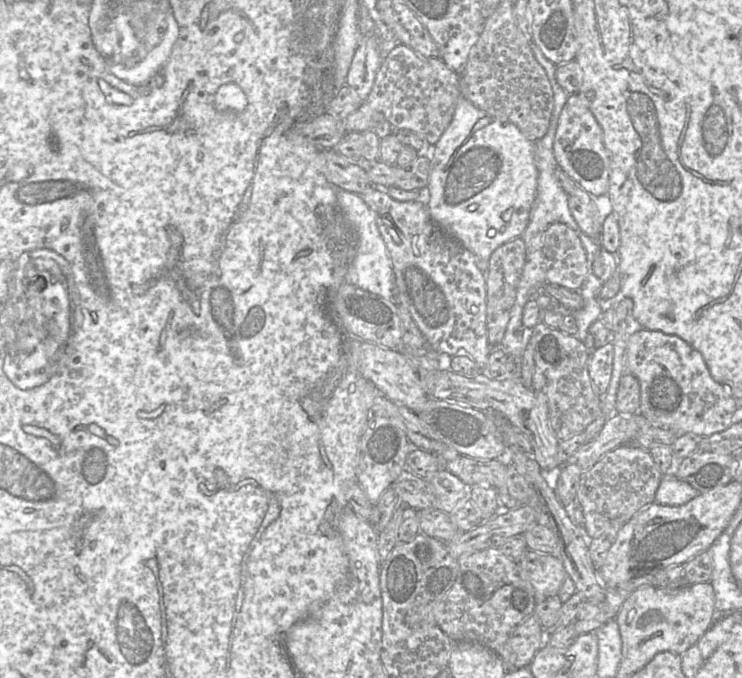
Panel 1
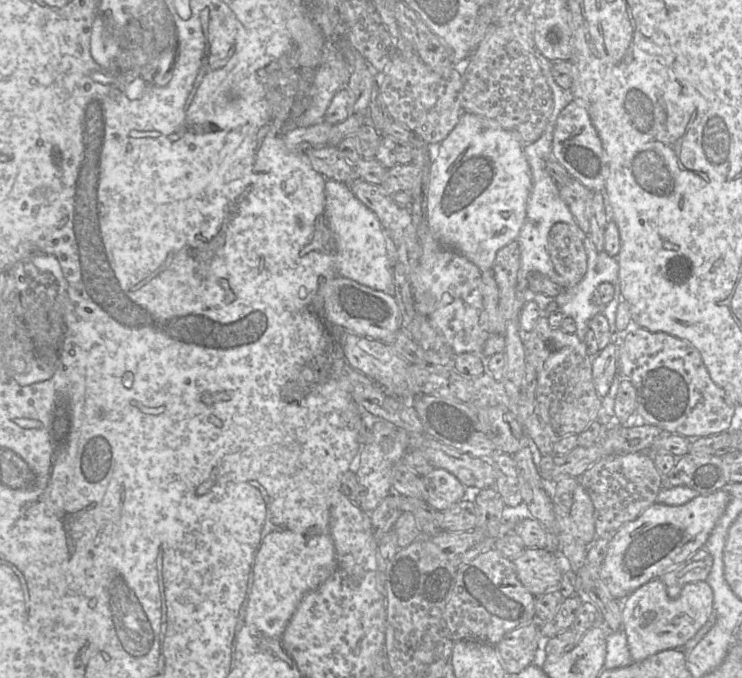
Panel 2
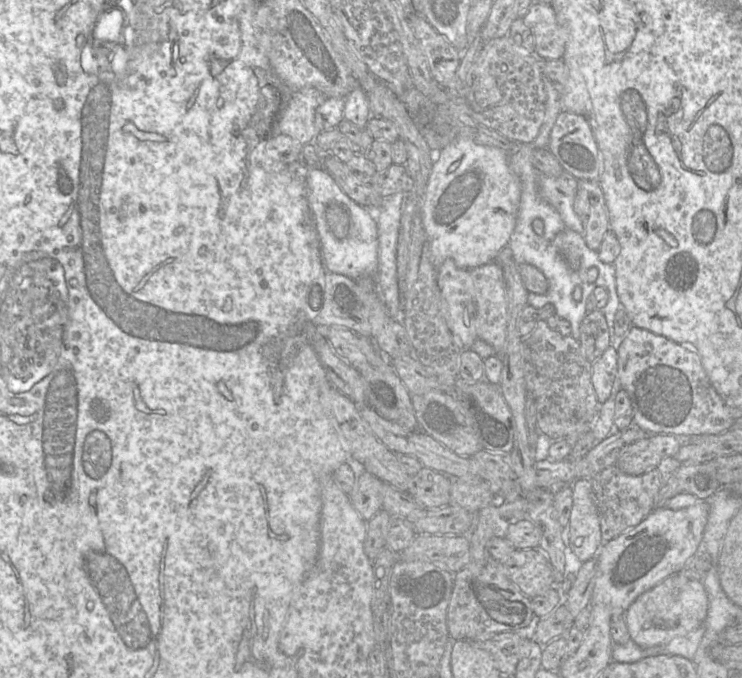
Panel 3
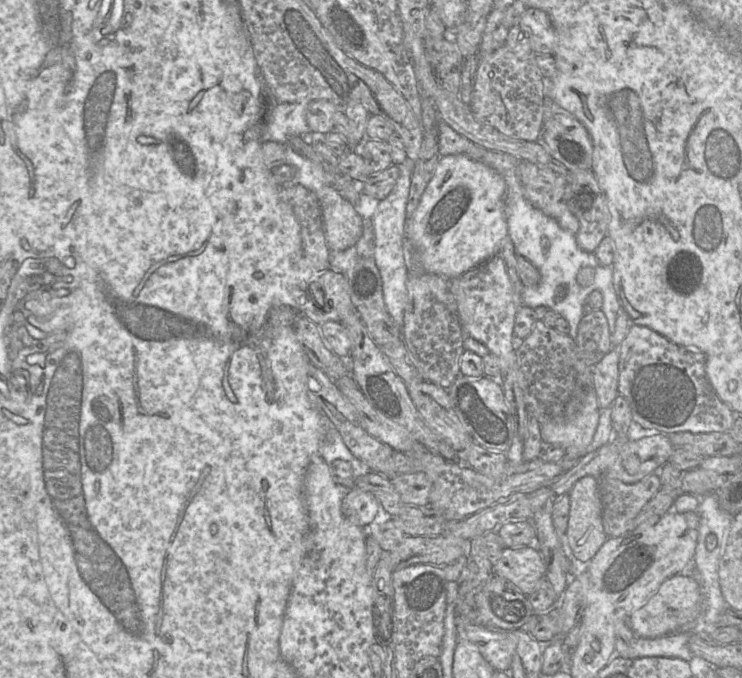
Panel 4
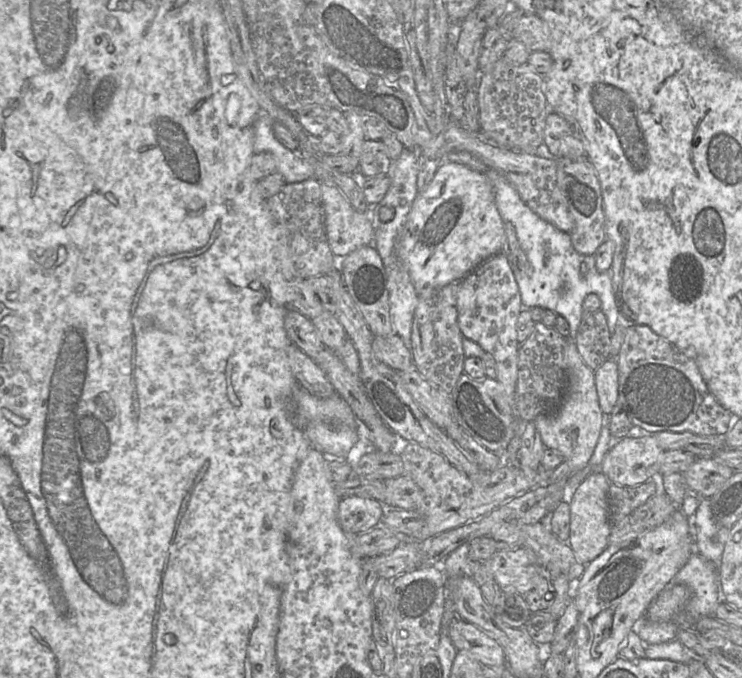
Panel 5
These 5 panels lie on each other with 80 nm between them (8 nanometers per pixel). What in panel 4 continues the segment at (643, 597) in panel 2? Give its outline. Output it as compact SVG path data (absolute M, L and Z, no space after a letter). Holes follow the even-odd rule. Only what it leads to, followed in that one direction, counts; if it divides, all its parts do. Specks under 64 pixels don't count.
M677 574L665 580L646 604L629 616L628 623L637 637L656 638L694 621L702 610L703 598L698 580L689 574Z

